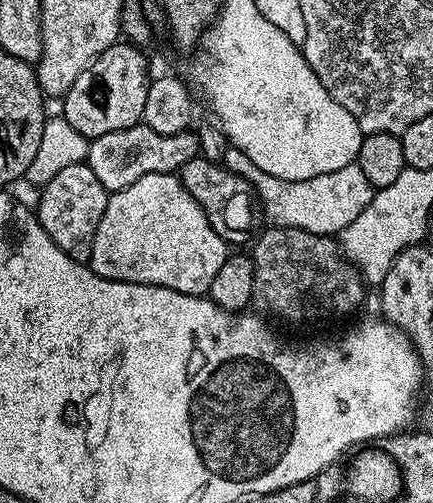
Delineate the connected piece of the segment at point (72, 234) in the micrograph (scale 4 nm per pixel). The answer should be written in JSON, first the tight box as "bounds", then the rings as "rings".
{"bounds":[37,162,108,264],"rings":[[[86,162],[68,165],[57,173],[48,183],[42,184],[39,195],[37,214],[39,224],[53,237],[57,249],[78,263],[90,264],[93,253],[93,237],[97,233],[97,225],[101,225],[101,217],[105,213],[108,192],[97,181],[97,173],[89,169]]]}

